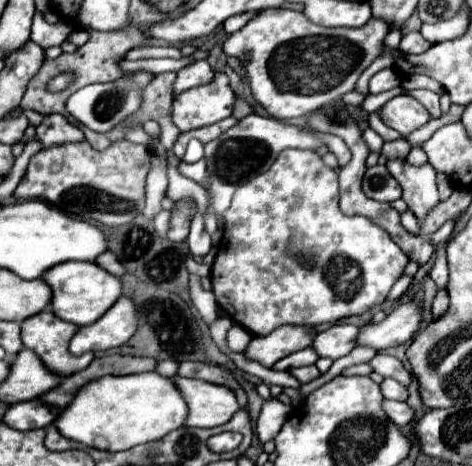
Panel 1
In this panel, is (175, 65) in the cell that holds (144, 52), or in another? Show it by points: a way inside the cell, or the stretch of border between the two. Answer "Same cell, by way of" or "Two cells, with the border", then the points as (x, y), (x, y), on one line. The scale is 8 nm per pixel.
Two cells, with the border (124, 59), (136, 61), (140, 59), (149, 58), (180, 59), (184, 57)

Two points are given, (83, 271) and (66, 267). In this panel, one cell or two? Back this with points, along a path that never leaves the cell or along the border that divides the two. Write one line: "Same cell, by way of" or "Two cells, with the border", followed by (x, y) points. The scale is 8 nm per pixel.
Same cell, by way of (75, 268)

